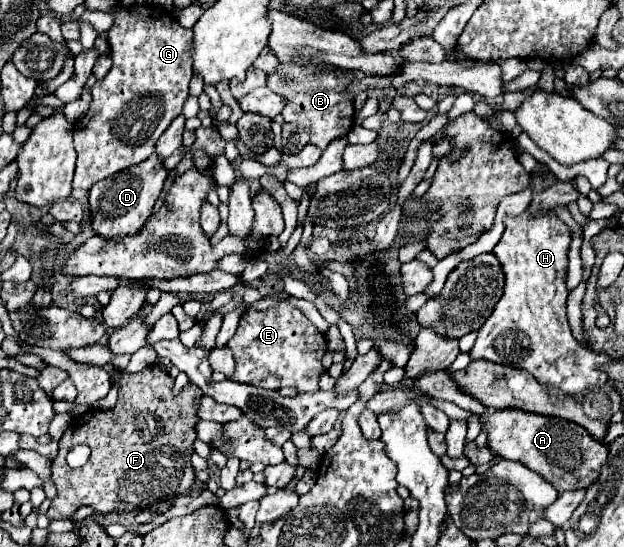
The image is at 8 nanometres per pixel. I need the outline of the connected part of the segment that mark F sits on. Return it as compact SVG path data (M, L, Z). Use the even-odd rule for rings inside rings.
M157 364L147 366L141 372L125 374L119 382L119 400L113 410L91 410L85 416L73 418L71 426L59 440L59 454L51 462L51 480L57 488L57 496L53 498L47 516L49 520L71 520L73 514L81 506L91 506L93 514L107 514L107 512L133 512L149 508L157 502L175 500L181 494L187 494L195 482L195 472L191 466L191 452L195 434L197 406L203 392L195 386L185 386L179 394L173 394L173 378L163 372ZM85 444L91 448L89 462L83 468L69 468L65 466L67 452L77 446Z

